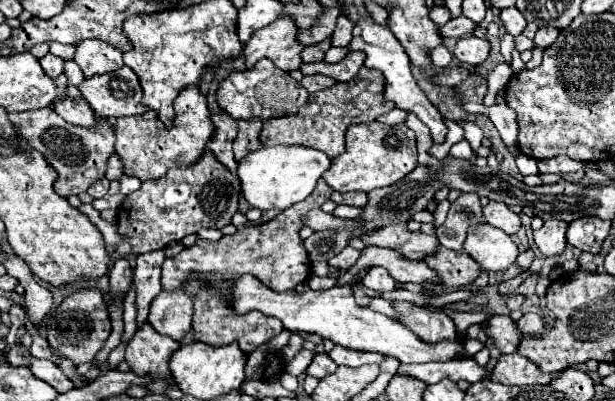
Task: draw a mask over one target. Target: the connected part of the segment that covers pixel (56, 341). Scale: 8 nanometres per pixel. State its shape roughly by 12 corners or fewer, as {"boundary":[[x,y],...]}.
{"boundary":[[97,288],[69,294],[47,316],[47,340],[75,364],[111,334]]}

